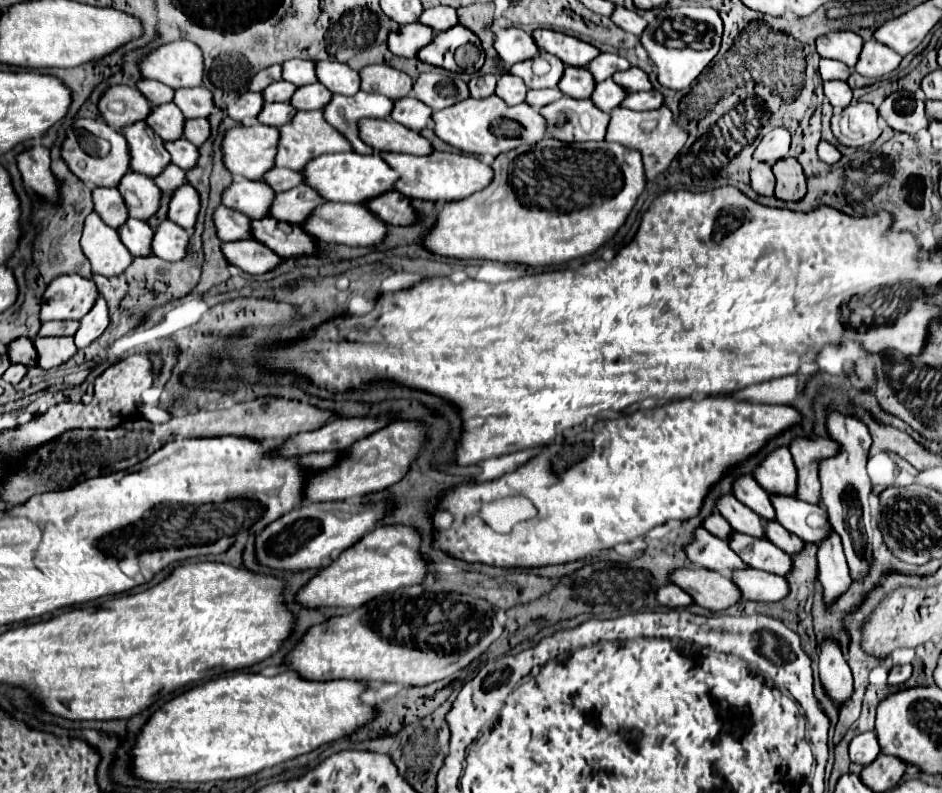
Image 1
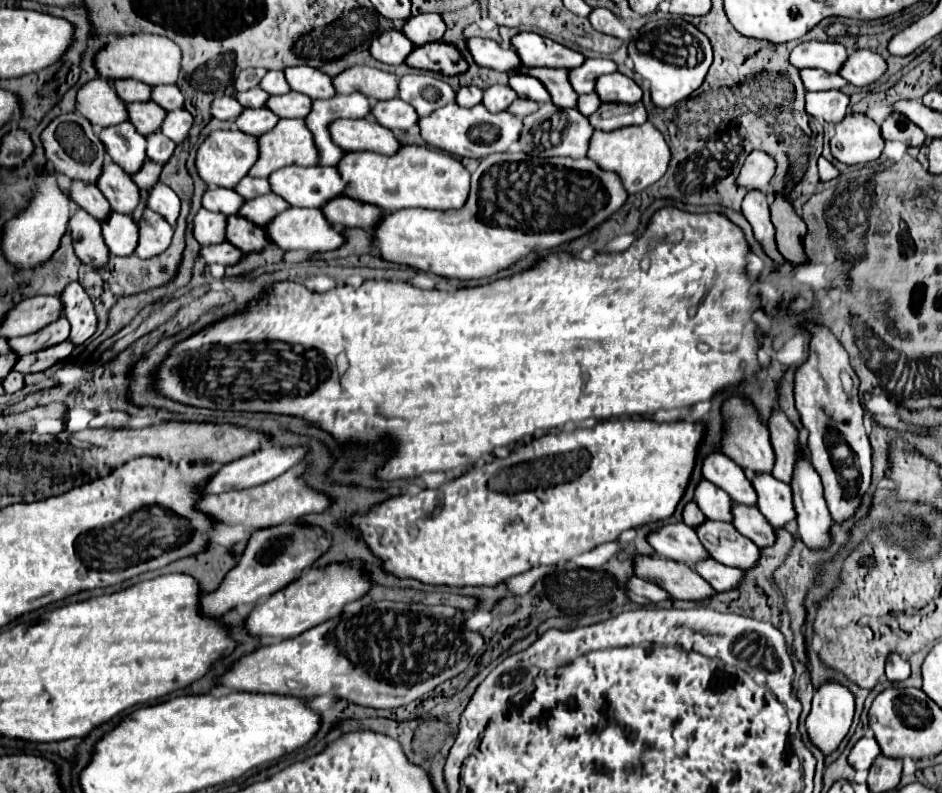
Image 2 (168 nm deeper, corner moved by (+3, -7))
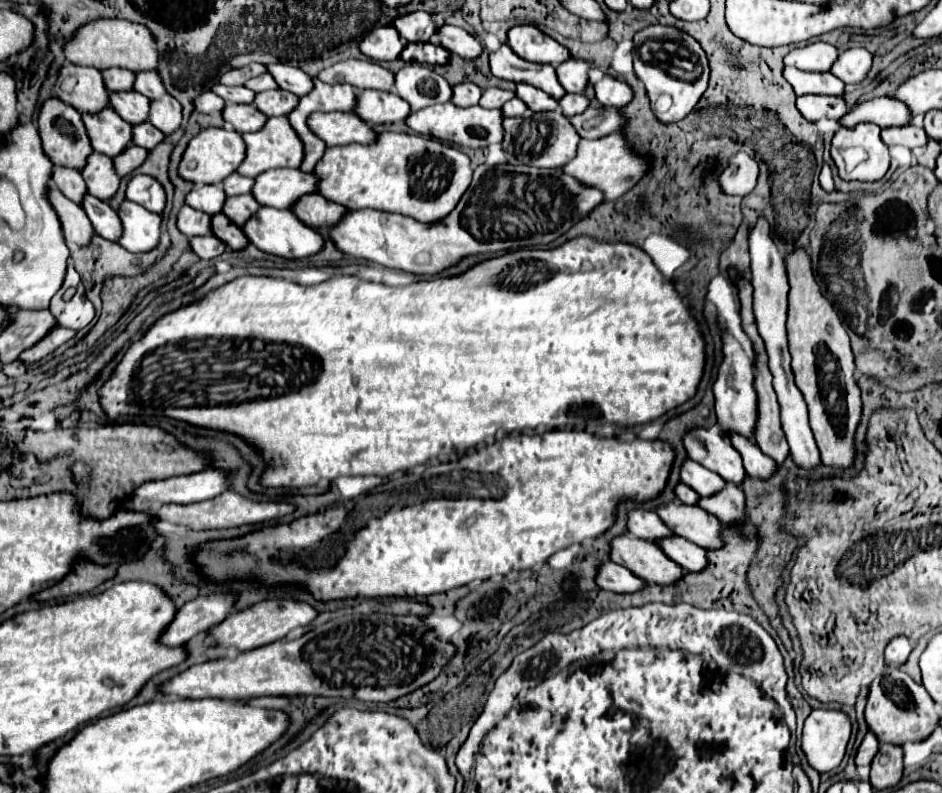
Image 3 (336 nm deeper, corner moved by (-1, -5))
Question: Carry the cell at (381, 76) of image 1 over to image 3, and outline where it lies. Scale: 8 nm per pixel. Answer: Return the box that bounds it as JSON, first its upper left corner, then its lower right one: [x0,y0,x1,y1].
[318,60,394,90]

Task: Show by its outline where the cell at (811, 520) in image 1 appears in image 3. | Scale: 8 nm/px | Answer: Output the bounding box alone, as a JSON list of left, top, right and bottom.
[728,432,776,480]

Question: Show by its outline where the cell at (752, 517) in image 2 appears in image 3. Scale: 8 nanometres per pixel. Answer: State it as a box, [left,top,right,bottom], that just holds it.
[698,484,744,524]

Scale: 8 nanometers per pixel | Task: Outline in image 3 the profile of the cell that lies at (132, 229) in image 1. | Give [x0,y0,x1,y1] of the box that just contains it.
[82,194,120,240]

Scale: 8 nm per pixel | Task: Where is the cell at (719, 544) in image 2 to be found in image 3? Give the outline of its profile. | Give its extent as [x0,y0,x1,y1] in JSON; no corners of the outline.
[656,502,722,550]

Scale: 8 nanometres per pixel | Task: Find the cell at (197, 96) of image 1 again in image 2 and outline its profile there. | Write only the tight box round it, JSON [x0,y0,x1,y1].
[152,86,184,112]

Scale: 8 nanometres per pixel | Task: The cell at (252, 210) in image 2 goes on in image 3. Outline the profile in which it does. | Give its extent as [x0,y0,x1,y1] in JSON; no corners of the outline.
[222,194,260,224]

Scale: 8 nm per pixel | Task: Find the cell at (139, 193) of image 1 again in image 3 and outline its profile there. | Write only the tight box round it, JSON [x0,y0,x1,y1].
[80,152,120,200]

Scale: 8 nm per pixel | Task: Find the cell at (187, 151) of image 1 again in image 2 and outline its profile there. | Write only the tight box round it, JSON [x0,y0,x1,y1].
[146,132,176,166]

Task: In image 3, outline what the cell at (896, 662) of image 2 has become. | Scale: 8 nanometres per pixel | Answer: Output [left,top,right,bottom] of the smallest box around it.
[884,636,912,664]

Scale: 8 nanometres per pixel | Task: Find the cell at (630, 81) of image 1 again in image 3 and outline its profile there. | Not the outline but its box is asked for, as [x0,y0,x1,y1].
[594,76,632,108]

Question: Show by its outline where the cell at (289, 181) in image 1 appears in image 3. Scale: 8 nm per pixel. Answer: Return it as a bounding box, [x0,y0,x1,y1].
[222,172,254,196]

